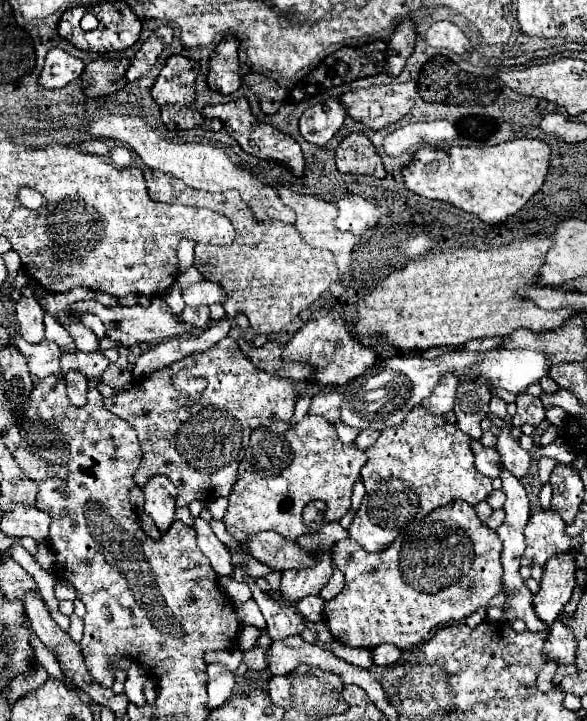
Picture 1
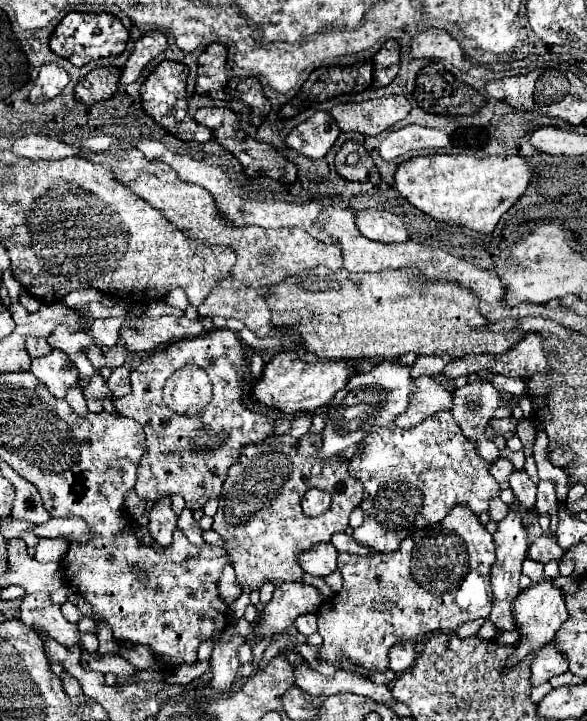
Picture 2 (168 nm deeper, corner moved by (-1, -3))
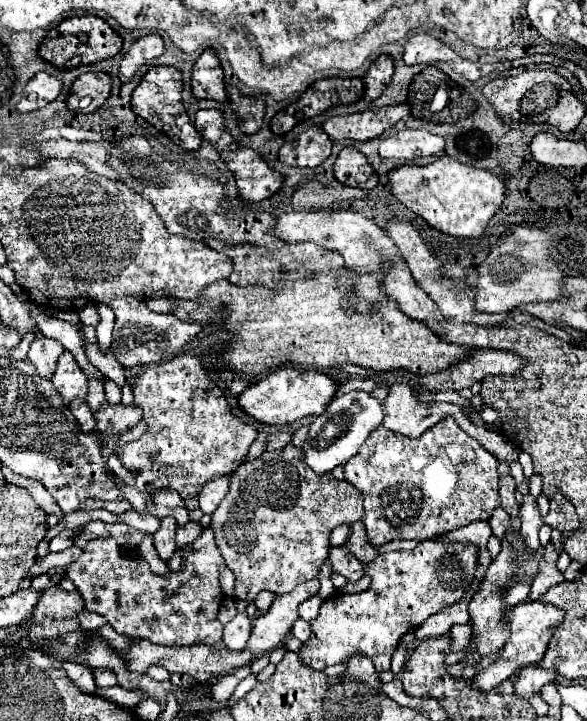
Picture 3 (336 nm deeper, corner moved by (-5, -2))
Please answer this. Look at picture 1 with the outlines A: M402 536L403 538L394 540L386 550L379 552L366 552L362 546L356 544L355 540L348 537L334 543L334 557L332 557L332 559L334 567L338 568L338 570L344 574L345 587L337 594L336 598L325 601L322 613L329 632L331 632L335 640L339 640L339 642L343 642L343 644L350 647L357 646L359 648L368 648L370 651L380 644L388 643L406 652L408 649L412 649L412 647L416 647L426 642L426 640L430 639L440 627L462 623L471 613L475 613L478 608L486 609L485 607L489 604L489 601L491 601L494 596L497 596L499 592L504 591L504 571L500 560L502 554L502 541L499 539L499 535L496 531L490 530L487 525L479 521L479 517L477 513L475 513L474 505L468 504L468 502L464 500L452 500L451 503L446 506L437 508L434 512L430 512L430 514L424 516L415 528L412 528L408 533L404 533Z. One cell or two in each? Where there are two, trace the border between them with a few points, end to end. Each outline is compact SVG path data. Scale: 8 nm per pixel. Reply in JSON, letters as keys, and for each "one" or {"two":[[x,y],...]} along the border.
{"A":"one"}

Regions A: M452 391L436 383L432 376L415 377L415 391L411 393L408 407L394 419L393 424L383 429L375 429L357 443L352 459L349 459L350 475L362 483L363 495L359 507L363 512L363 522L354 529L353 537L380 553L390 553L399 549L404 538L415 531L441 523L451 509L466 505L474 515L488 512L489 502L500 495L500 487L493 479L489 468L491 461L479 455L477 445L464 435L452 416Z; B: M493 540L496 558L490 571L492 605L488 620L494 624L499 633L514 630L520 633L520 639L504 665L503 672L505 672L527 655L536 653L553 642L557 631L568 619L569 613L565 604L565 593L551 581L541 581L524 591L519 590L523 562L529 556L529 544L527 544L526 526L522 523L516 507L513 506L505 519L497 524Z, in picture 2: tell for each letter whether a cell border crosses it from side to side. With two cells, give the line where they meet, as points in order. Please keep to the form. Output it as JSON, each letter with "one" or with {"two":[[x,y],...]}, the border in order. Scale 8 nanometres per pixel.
{"A":{"two":[[450,410],[434,412],[412,428],[404,429],[393,424]]},"B":{"two":[[521,592],[513,599],[511,606],[511,614],[516,629]]}}

